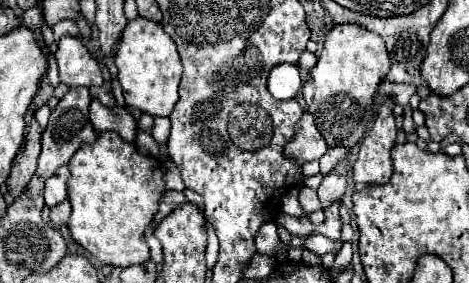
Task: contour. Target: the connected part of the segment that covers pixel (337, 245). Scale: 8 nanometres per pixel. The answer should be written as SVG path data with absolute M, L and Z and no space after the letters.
M313 232L313 234L309 234L309 236L305 238L305 248L307 248L307 250L313 250L313 252L319 254L319 256L323 256L323 254L327 254L327 252L337 254L337 252L341 250L341 246L343 246L341 240L339 240L339 242L333 242L331 238L325 238L325 236L317 234L317 232Z

